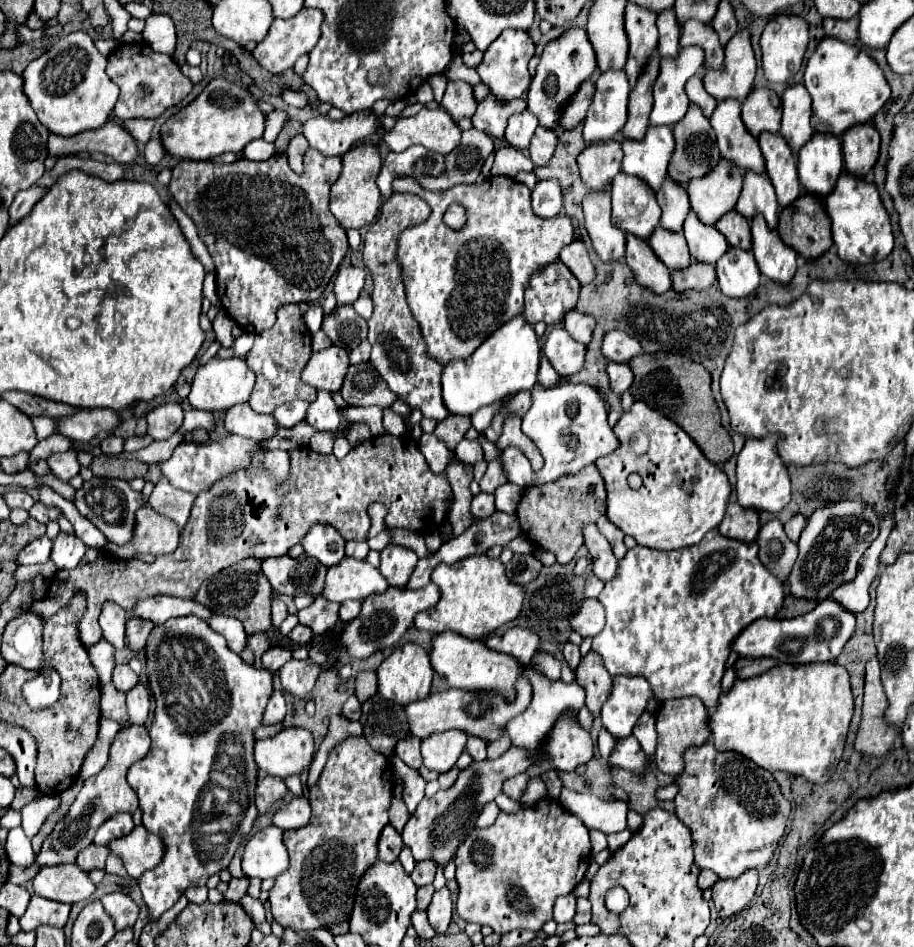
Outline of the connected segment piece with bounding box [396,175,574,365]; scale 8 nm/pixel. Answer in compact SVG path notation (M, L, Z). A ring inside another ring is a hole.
M488 177L480 185L454 185L446 191L426 191L414 179L396 179L396 191L416 193L432 207L432 215L422 223L406 229L398 241L398 259L404 269L404 283L408 293L408 305L416 321L420 323L422 335L428 345L428 353L442 365L454 359L470 357L486 337L490 337L500 325L524 311L524 289L530 275L552 263L560 249L574 241L574 227L570 217L556 215L544 219L532 211L530 189L512 177ZM452 201L458 201L468 211L468 221L462 229L450 229L442 217Z

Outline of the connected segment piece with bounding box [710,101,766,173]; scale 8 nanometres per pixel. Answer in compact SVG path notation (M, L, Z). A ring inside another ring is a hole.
M720 101L714 109L712 127L718 137L718 147L722 157L732 161L734 165L752 169L754 173L764 173L764 157L758 147L758 139L744 129L740 121L740 103L738 101Z

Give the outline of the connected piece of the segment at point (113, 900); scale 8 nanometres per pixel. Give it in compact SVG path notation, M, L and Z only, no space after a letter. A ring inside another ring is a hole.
M116 891L116 893L104 895L100 901L102 901L104 909L110 913L118 931L126 929L126 927L132 927L136 923L140 907L138 907L136 901L132 901L130 895L126 895L122 891Z

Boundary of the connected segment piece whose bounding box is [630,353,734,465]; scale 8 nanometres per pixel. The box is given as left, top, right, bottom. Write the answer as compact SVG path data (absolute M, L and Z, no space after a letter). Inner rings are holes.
M642 353L636 355L630 361L630 367L634 371L634 383L630 387L634 399L646 401L650 407L664 413L668 419L678 423L702 449L704 457L708 461L722 465L734 455L734 443L730 439L730 433L722 427L718 405L712 397L712 377L708 369L702 365L686 359L684 355L654 355L654 353Z

